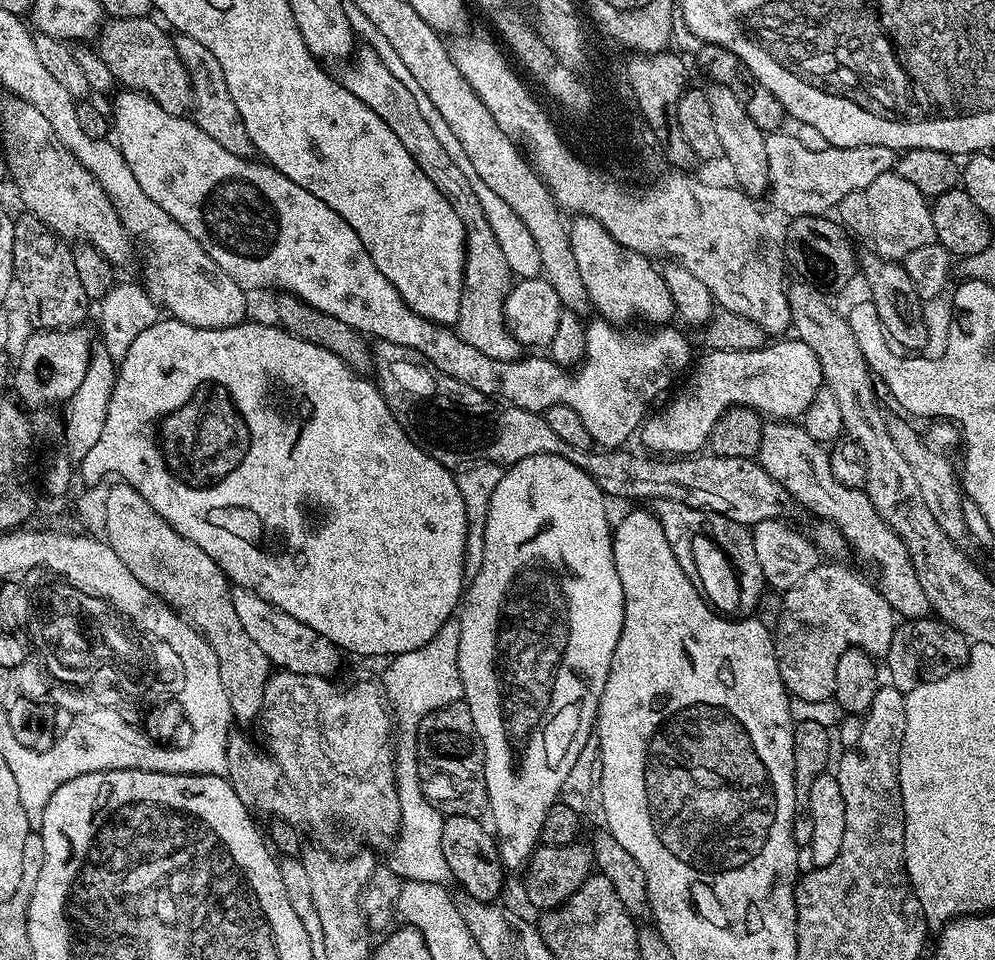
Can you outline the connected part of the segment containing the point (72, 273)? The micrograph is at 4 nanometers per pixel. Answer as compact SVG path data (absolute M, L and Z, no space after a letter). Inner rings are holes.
M25 211L23 215L17 215L14 220L12 266L19 287L21 284L25 294L36 303L36 312L40 315L39 327L44 330L81 327L88 316L90 301L78 279L72 248L61 242L56 233L51 232L33 212Z

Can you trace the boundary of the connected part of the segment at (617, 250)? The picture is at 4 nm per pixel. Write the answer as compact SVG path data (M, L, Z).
M576 216L573 221L567 225L570 246L591 307L617 326L627 325L627 320L645 320L648 326L667 325L671 321L668 319L673 319L674 305L663 271L655 268L652 265L655 263L645 253L630 250L610 238L608 231L594 218Z

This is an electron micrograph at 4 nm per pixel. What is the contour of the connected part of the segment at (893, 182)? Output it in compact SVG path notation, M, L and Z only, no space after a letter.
M890 171L874 178L870 186L863 191L866 202L870 202L870 214L874 218L872 236L876 245L877 256L886 260L903 262L912 250L926 246L936 240L934 218L929 197L916 189L911 182L906 182L896 171Z

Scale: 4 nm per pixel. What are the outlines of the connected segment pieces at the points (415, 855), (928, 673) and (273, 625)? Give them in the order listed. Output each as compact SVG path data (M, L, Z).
M397 779L396 789L400 807L400 831L398 843L391 849L393 850L392 857L386 860L387 867L391 868L401 881L417 880L447 885L450 873L446 866L446 854L442 854L442 826L446 819L444 813L439 812L425 798L419 779Z
M939 618L922 620L904 620L897 623L896 633L890 642L886 657L888 677L894 687L903 693L914 690L926 682L934 682L954 670L958 670L968 661L970 641L954 626L945 624Z
M232 588L232 601L234 602L234 614L238 614L238 622L242 622L242 628L246 634L250 634L256 645L262 649L262 654L277 669L287 670L294 674L310 674L311 676L335 677L340 668L342 653L330 638L318 634L318 630L310 630L298 618L290 618L282 610L278 610L266 598L258 598L245 588Z

